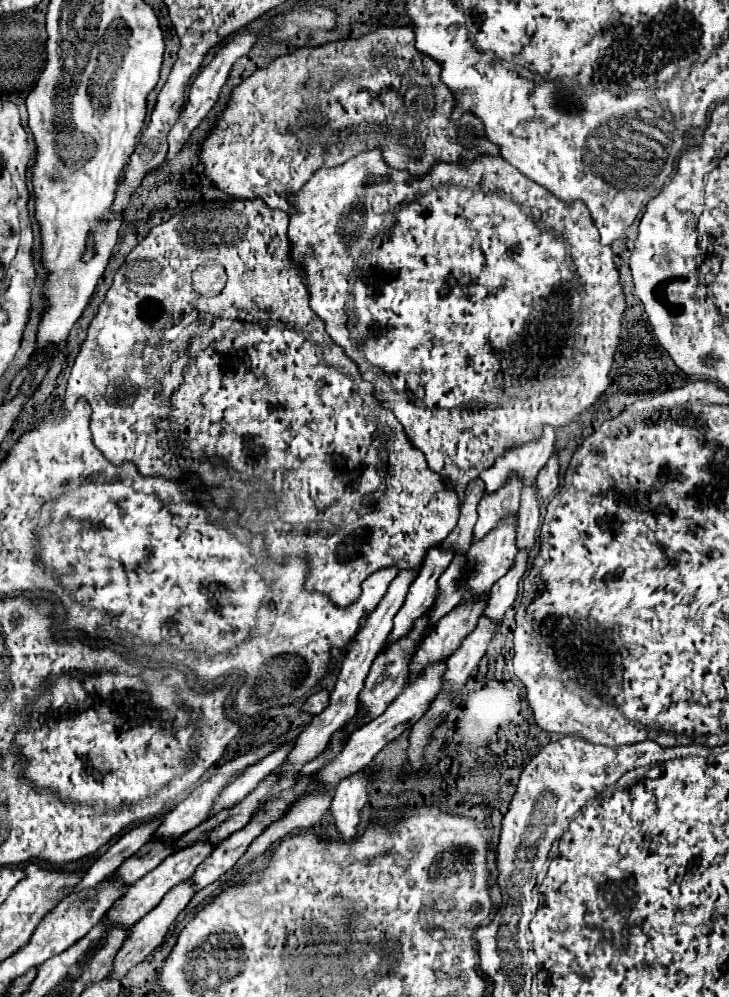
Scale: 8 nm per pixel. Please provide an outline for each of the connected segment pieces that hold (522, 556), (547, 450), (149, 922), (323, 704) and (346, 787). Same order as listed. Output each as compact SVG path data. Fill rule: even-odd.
M520 549L512 561L512 567L508 569L508 573L504 577L500 577L496 581L496 585L490 591L490 599L488 599L488 607L484 611L484 615L494 617L496 621L502 619L504 611L516 601L516 593L518 593L518 581L520 577L528 571L528 549Z
M544 425L542 437L532 439L524 445L510 447L500 459L496 459L496 463L488 471L480 473L480 479L486 483L486 493L500 489L500 485L504 485L504 481L512 473L520 473L524 485L528 483L528 479L536 481L536 473L548 461L554 443L556 443L556 431L550 425Z
M180 883L176 889L172 889L172 893L164 895L164 901L160 901L160 905L156 905L156 909L152 909L152 913L146 913L136 925L132 925L126 941L122 943L122 947L116 951L114 961L112 961L112 969L110 969L110 977L112 979L122 979L134 965L142 963L156 947L162 945L164 935L168 931L168 925L172 925L172 921L176 919L176 915L188 905L188 901L192 899L194 889L190 883Z
M320 689L320 691L316 691L314 695L310 695L306 699L306 703L302 705L302 709L308 711L308 713L312 713L312 715L318 715L318 713L322 713L328 707L328 697L330 697L330 691Z
M354 773L352 777L340 781L340 785L334 791L334 801L330 811L334 815L334 823L342 841L350 843L356 839L360 825L360 809L366 803L368 803L366 773Z

